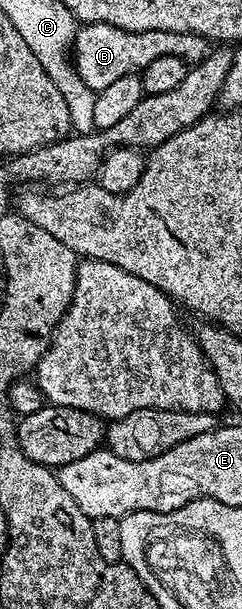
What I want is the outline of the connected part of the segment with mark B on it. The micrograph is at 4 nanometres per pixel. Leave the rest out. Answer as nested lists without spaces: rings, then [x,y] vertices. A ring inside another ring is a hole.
[[[85,23],[79,28],[74,44],[74,66],[82,81],[90,90],[94,92],[106,89],[106,85],[111,85],[113,81],[118,81],[118,77],[143,72],[154,57],[178,57],[189,65],[201,63],[210,54],[210,43],[203,35],[191,35],[185,31],[127,31],[118,29],[114,25],[105,23]]]

